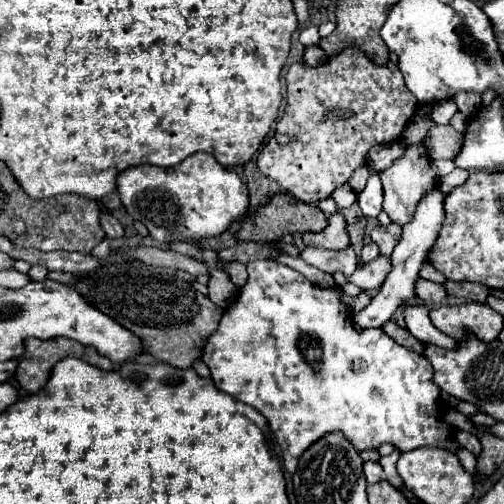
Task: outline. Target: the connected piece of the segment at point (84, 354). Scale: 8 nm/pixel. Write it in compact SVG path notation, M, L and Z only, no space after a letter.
M55 337L55 339L47 339L47 341L25 339L25 341L23 341L23 347L25 347L25 351L23 351L23 355L17 359L15 381L17 381L19 387L25 389L27 393L37 393L37 391L45 385L45 381L47 381L47 377L49 377L49 373L51 373L51 367L53 367L59 359L69 357L69 355L75 357L75 359L87 361L87 363L99 367L99 369L107 369L107 371L115 369L115 363L109 361L107 357L99 355L99 351L97 351L95 347L91 347L91 345L83 345L83 343L73 341L73 339L67 339L67 337Z

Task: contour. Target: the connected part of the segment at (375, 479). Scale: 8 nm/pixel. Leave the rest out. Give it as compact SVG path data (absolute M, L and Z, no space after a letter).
M365 461L363 465L363 471L365 471L365 477L369 483L379 483L385 479L385 473L383 473L383 467L375 461Z

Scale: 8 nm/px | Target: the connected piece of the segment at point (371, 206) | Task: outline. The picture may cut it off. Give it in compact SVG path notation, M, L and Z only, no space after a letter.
M373 175L369 177L367 181L367 187L357 195L357 203L361 207L361 211L367 215L367 217L377 217L383 207L383 187L381 187L381 181L379 181L379 175Z

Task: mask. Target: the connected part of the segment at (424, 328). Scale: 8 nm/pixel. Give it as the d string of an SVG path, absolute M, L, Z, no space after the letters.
M405 303L403 305L403 317L405 317L409 333L413 337L417 337L419 341L429 341L429 343L449 347L449 349L453 345L457 345L455 339L443 335L439 329L433 327L431 317L429 317L429 309L425 305L409 305L409 303Z

